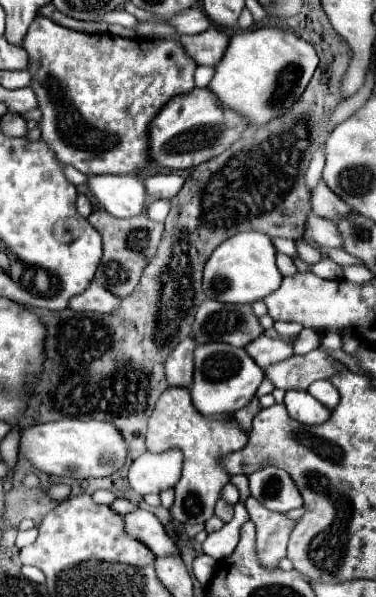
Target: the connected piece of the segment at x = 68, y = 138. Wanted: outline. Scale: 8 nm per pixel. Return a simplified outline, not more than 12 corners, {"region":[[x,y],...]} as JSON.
{"region":[[35,17],[41,137],[85,175],[141,171],[197,65],[173,39]]}

